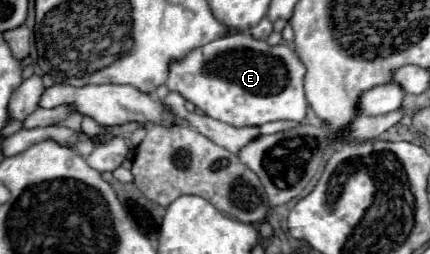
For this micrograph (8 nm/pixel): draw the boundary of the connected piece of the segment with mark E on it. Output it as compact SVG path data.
M234 34L218 38L194 48L184 60L174 62L166 86L182 94L204 114L230 126L262 126L274 120L302 122L308 102L304 98L302 76L304 66L288 44L268 46L250 34Z

